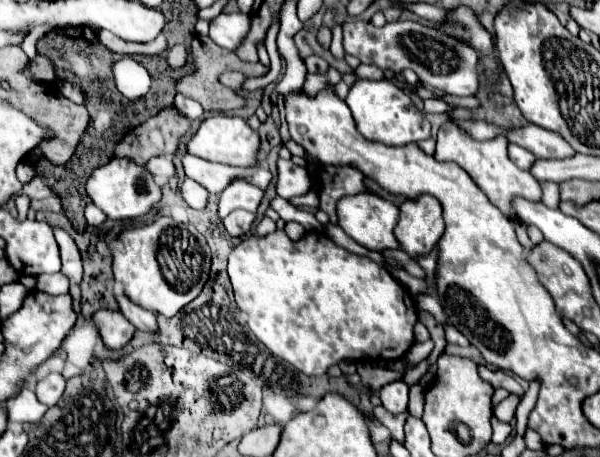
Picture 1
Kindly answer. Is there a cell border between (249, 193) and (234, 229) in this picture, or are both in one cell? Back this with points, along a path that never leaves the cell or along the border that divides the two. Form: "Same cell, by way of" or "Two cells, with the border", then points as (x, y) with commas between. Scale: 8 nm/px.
Two cells, with the border (223, 219), (226, 219), (226, 216), (228, 216), (228, 214), (231, 214), (234, 210), (239, 209), (255, 213)

